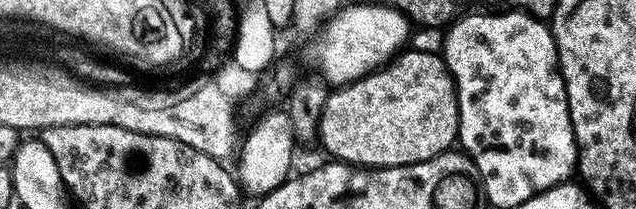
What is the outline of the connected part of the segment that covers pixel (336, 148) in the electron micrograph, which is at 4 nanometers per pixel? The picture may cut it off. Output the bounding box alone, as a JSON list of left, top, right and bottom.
[319,49,458,169]

